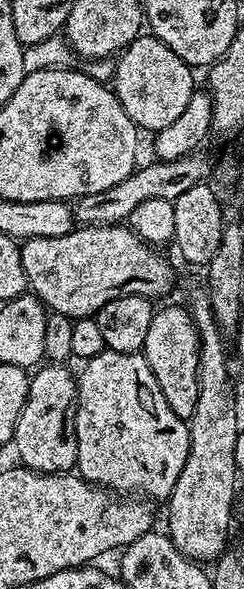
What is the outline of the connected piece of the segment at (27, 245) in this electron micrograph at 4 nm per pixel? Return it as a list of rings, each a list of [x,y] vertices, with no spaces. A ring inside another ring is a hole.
[[[79,225],[61,237],[33,237],[22,240],[19,249],[21,265],[25,265],[28,288],[43,302],[44,307],[54,314],[67,315],[73,321],[94,317],[102,307],[109,305],[109,301],[117,301],[117,297],[140,295],[155,301],[158,300],[158,295],[169,294],[175,271],[171,268],[170,261],[159,251],[162,250],[146,243],[127,225]]]

